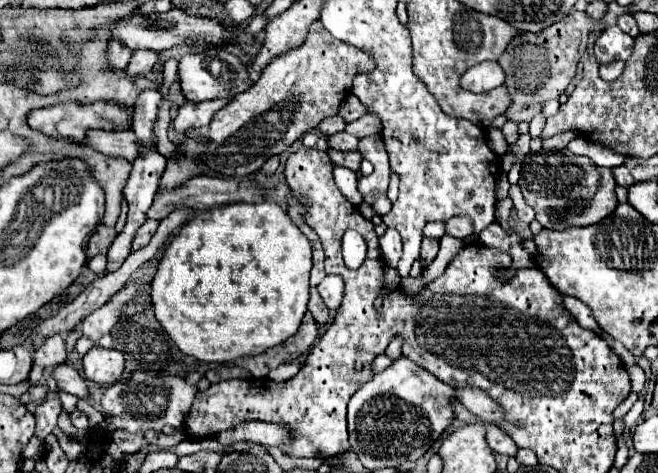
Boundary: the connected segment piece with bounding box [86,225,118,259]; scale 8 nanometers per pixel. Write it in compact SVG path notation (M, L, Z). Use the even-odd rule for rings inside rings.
M98 225L96 231L94 231L94 235L92 235L90 241L88 241L88 249L86 249L88 259L92 259L92 257L98 255L98 253L106 253L108 247L112 245L112 241L116 239L116 235L118 235L118 233L116 233L114 227Z

